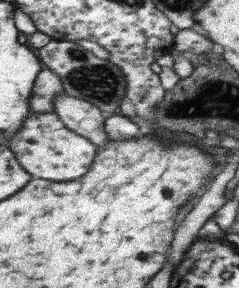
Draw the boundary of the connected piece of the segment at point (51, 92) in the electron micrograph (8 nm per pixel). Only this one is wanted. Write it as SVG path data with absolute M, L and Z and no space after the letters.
M43 68L37 79L34 94L32 94L32 98L30 98L32 110L36 113L56 113L54 100L56 100L58 94L62 96L64 92L62 77L60 77L56 71L52 71L52 69Z

